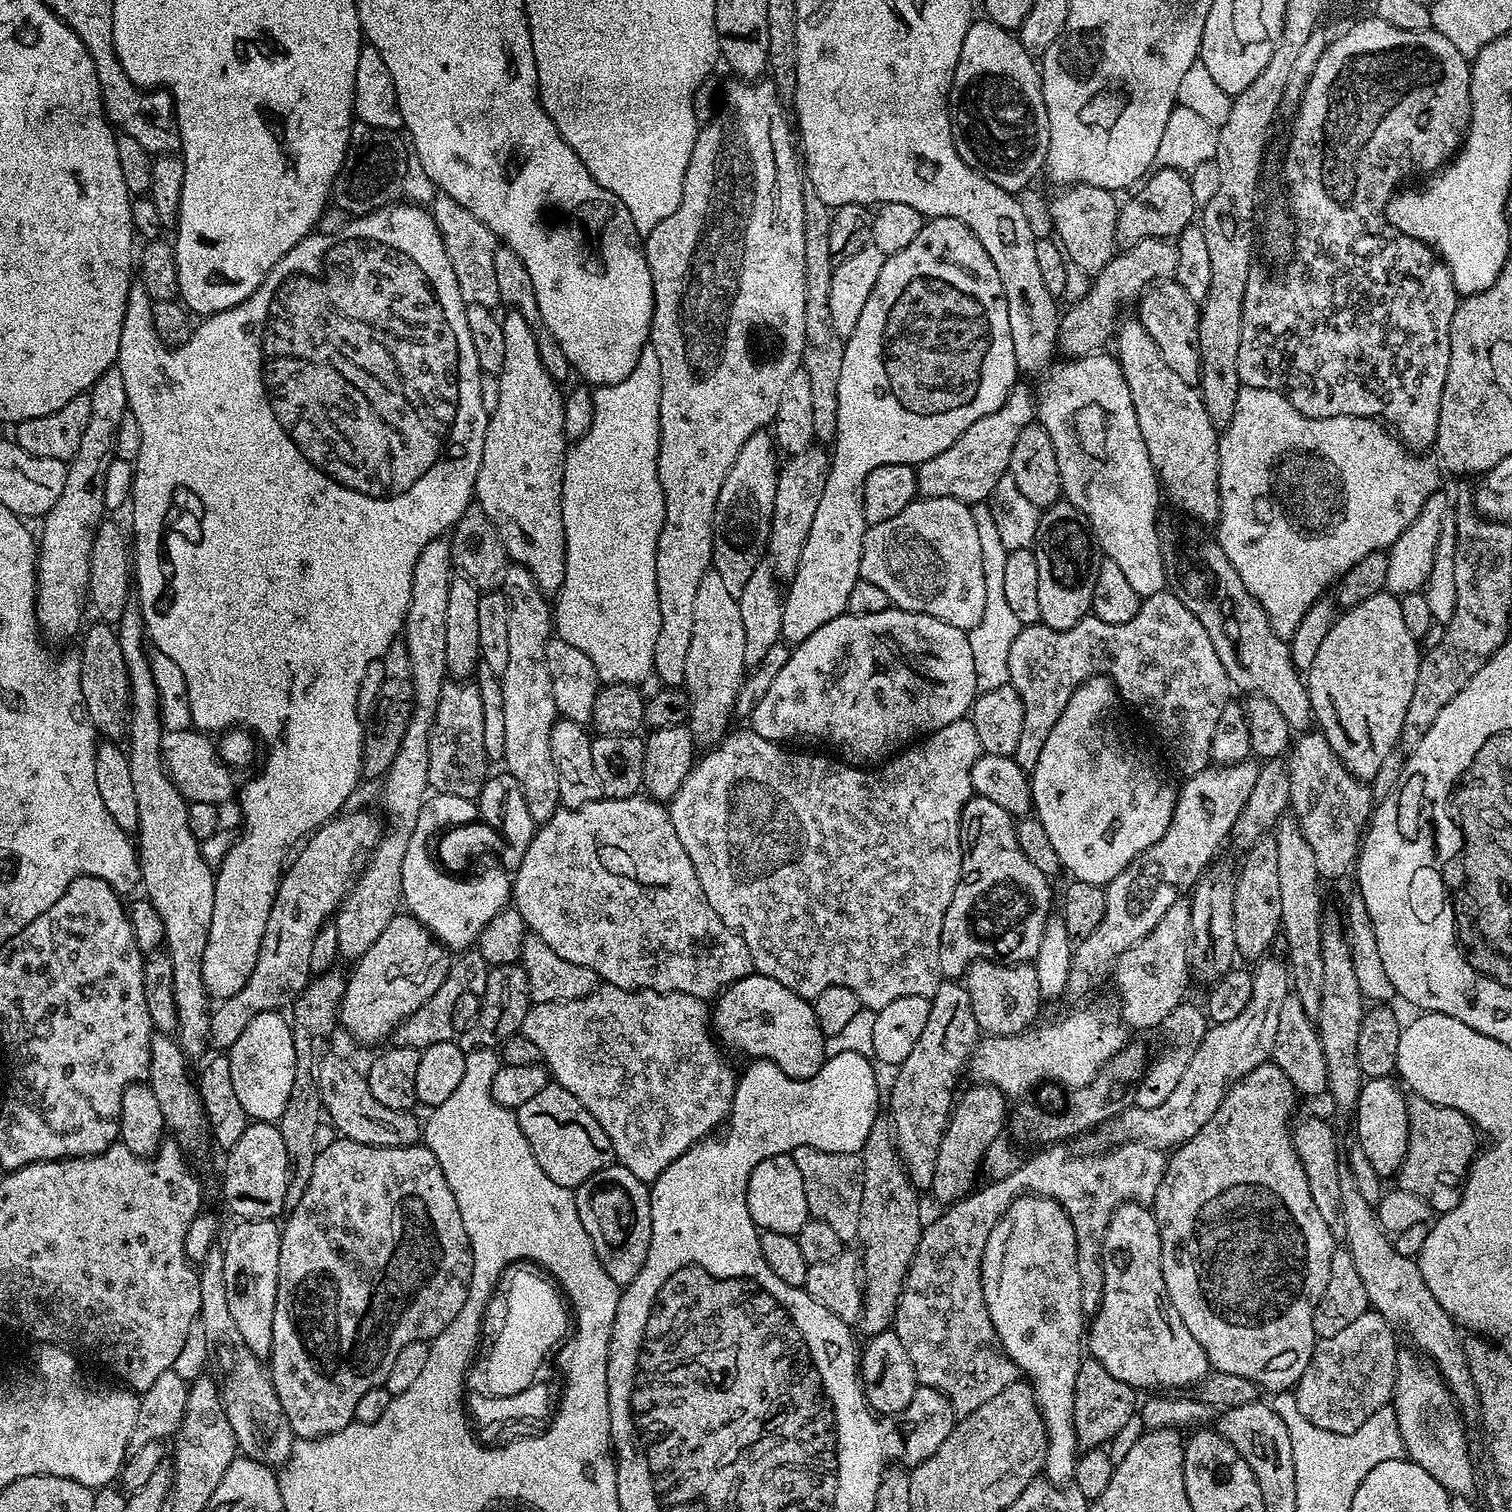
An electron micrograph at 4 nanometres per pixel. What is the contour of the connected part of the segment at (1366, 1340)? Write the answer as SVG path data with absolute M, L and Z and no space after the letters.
M1369 1310L1339 1334L1325 1340L1317 1339L1310 1366L1306 1366L1294 1389L1300 1413L1322 1430L1354 1434L1370 1414L1378 1414L1378 1410L1389 1407L1397 1382L1395 1334L1386 1318Z

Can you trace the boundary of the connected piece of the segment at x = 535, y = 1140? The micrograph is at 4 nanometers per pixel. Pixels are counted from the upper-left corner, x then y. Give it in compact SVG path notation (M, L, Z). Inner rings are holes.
M548 1083L539 1094L534 1094L534 1098L530 1098L530 1102L522 1102L522 1106L515 1109L515 1114L518 1126L538 1166L542 1166L542 1170L546 1170L546 1178L558 1182L558 1186L575 1190L582 1182L586 1182L586 1178L613 1163L612 1143L610 1138L606 1138L606 1130L598 1126L590 1110L586 1110L586 1106L582 1106L582 1102L578 1102L578 1098L574 1098L574 1094L570 1094L570 1090L566 1090L561 1084Z

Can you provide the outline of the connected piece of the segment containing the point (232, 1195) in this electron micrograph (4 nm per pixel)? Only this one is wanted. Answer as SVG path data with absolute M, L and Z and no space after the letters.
M252 1122L248 1129L234 1142L232 1148L227 1149L224 1160L224 1200L234 1215L246 1220L276 1220L279 1212L285 1211L287 1186L287 1158L285 1143L277 1125L272 1122Z

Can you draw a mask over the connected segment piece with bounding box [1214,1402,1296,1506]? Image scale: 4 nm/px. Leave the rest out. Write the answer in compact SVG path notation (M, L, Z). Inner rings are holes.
M1257 1402L1237 1408L1225 1408L1219 1415L1220 1421L1214 1424L1215 1431L1225 1436L1234 1446L1234 1450L1238 1450L1242 1458L1246 1458L1250 1470L1254 1470L1265 1505L1295 1505L1296 1479L1294 1478L1294 1450L1290 1446L1290 1430L1286 1430L1286 1422L1278 1418L1271 1403Z

